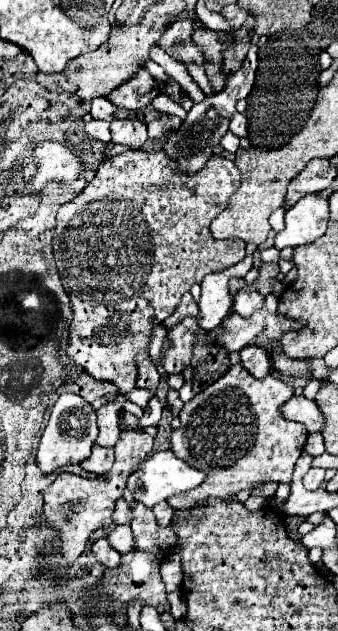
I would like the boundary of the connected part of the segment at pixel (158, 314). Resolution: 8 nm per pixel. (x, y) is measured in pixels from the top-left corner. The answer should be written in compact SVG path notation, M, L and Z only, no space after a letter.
M127 150L103 162L99 174L85 190L57 212L53 236L53 254L61 284L71 300L73 318L69 322L67 356L97 380L113 382L121 394L137 390L139 366L135 356L149 352L151 332L179 306L179 300L193 284L199 284L209 272L225 270L245 256L243 240L215 240L209 232L211 220L227 208L241 174L231 160L213 156L195 176L175 174L175 162L163 150L143 152Z

